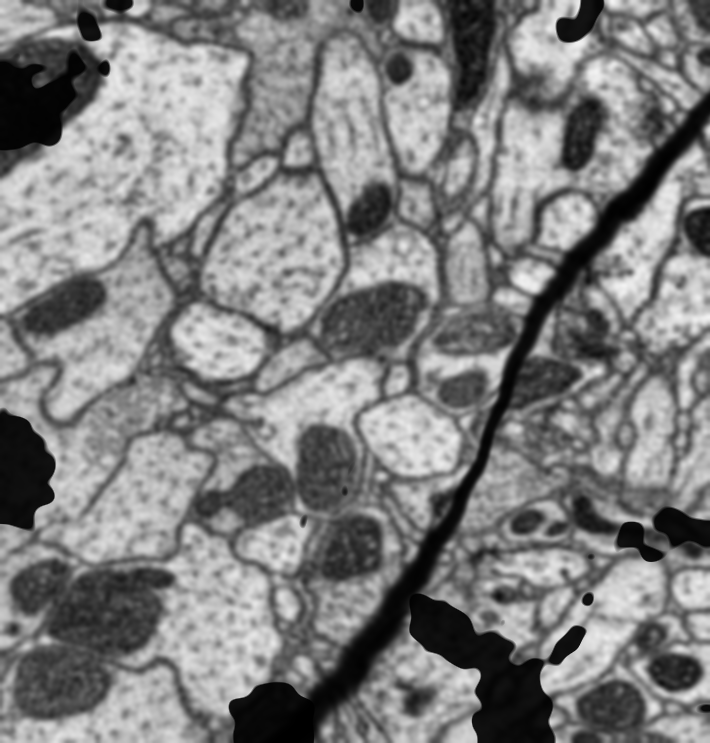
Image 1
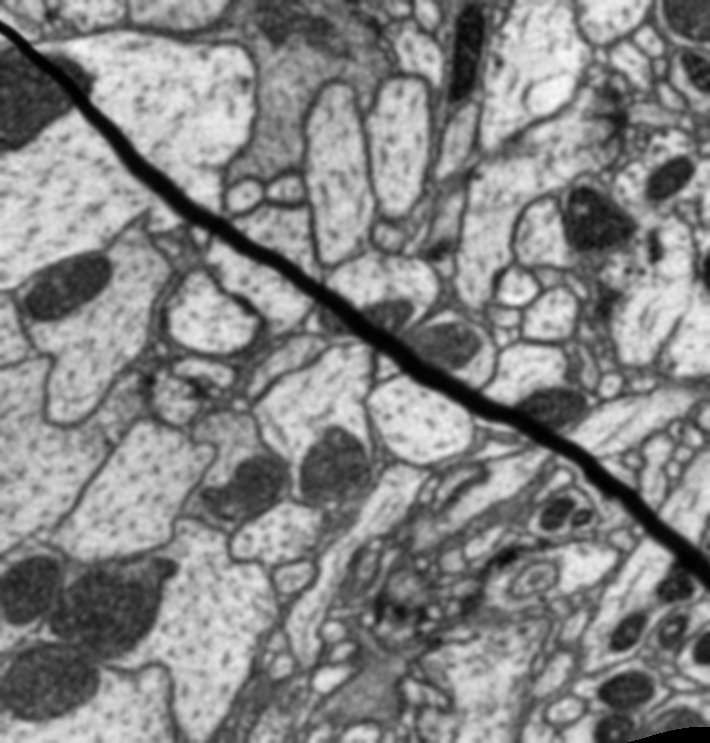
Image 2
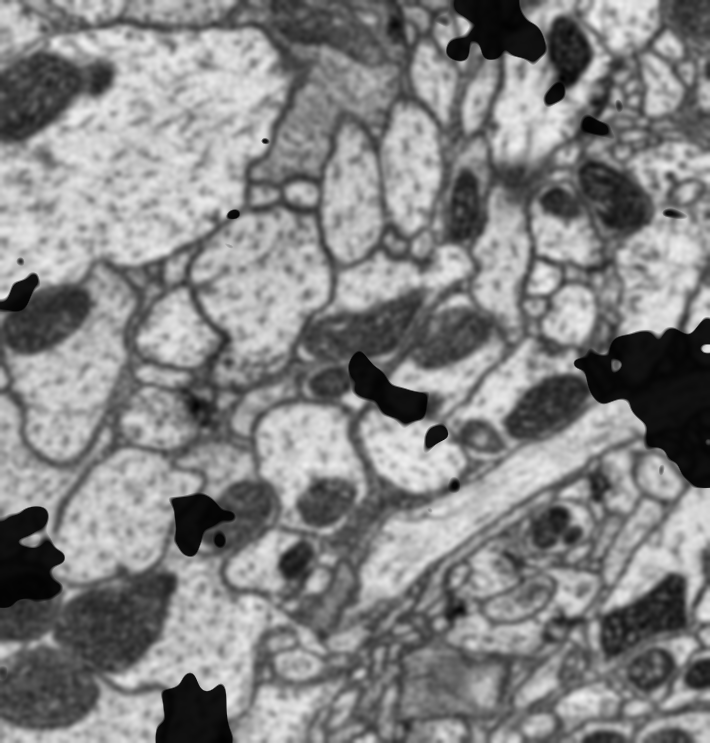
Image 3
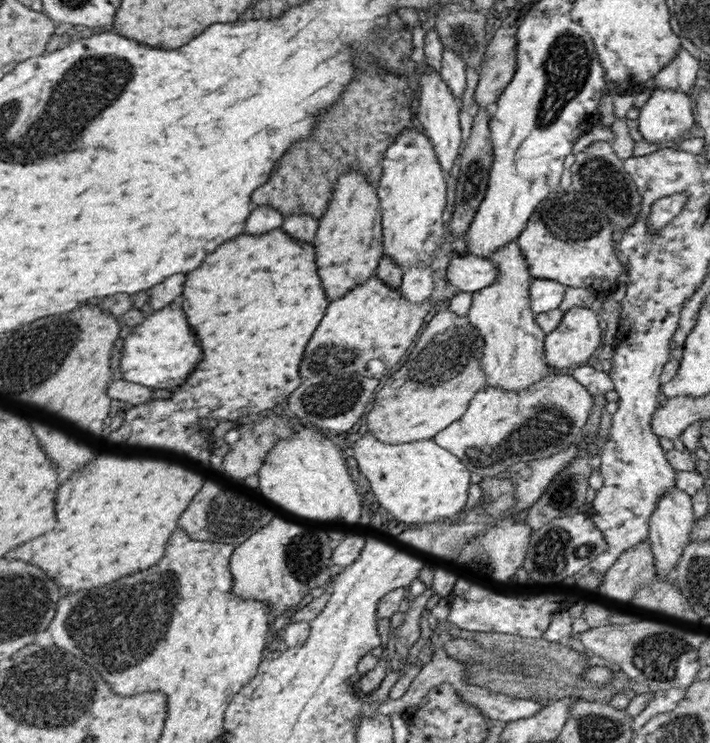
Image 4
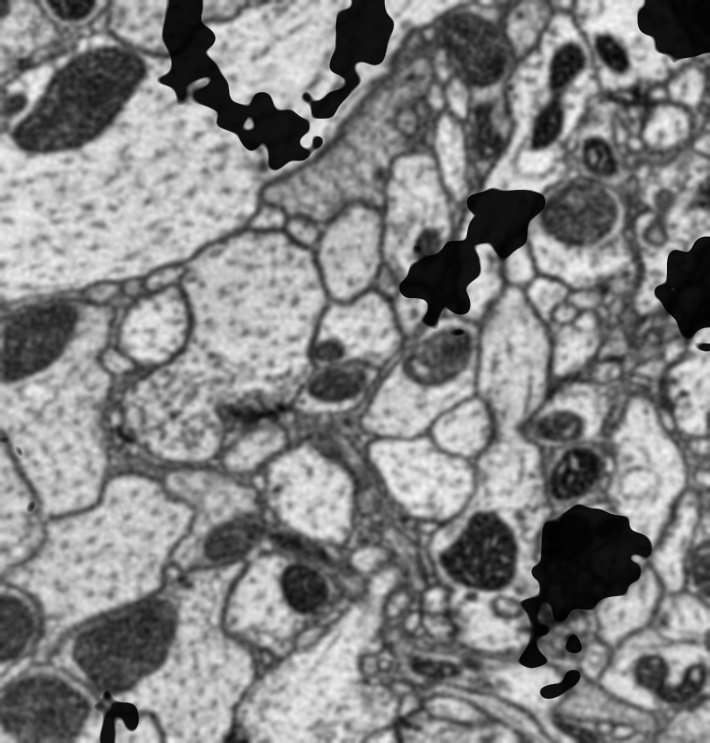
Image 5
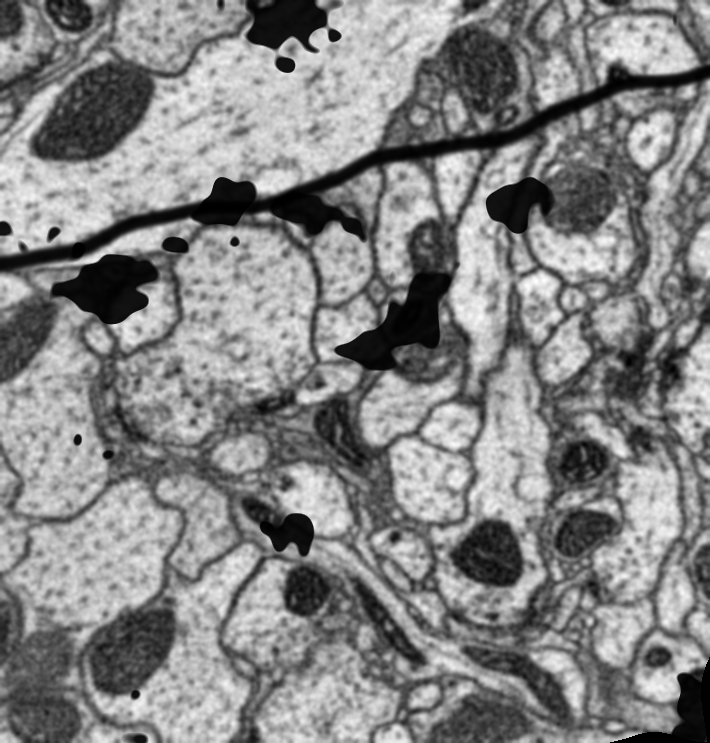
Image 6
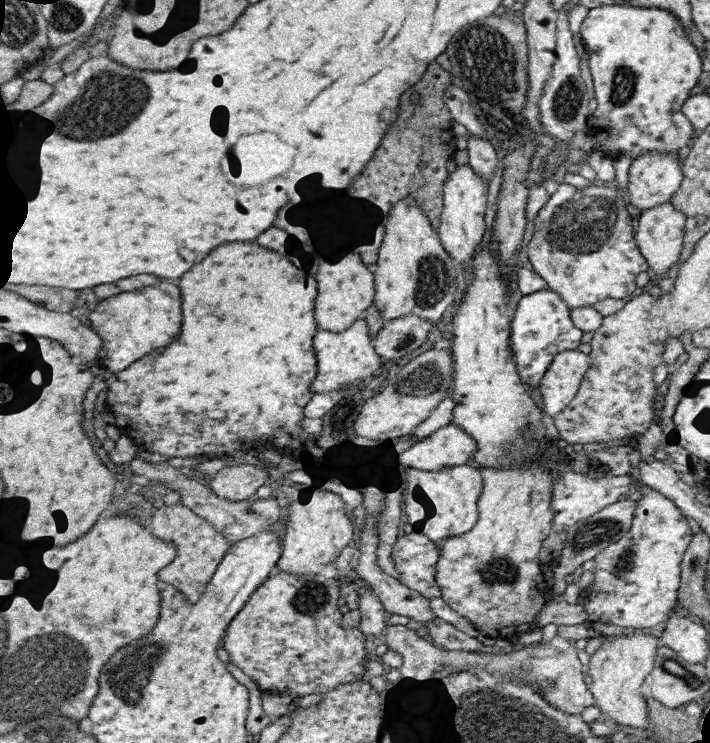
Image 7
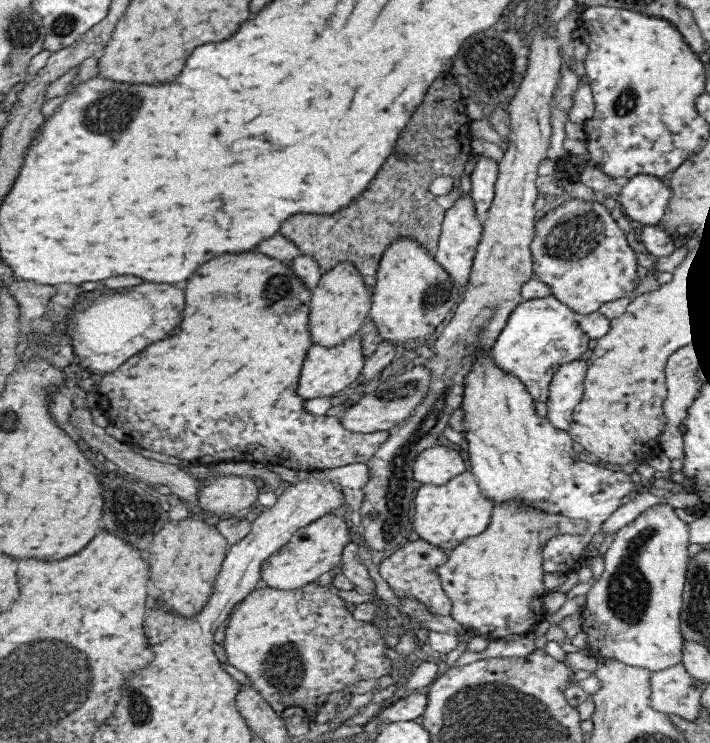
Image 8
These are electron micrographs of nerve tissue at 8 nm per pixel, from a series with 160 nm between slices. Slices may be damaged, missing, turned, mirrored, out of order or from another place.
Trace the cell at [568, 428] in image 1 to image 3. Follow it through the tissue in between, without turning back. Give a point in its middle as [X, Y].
[656, 477]

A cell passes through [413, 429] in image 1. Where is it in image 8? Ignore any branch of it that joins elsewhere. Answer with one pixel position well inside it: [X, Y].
[444, 515]

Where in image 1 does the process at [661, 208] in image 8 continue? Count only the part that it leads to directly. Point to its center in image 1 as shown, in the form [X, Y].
[625, 31]

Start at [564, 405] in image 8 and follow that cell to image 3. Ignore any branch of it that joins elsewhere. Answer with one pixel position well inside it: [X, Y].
[570, 322]

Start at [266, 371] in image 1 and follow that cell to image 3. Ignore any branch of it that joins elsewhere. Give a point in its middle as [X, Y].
[254, 402]

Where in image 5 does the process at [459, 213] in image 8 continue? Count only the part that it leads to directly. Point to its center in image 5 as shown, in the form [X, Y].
[449, 139]

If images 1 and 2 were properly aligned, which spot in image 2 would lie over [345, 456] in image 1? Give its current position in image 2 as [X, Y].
[348, 434]

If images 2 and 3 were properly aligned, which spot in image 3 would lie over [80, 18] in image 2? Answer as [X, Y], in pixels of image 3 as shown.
[88, 8]

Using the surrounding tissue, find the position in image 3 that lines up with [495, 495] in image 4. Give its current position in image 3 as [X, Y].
[499, 480]

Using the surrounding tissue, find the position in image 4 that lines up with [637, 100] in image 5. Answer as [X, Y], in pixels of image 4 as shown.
[635, 107]

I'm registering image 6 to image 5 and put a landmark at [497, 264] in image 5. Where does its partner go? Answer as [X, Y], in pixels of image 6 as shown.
[493, 248]

